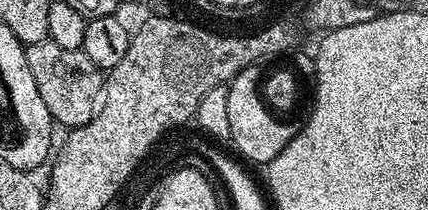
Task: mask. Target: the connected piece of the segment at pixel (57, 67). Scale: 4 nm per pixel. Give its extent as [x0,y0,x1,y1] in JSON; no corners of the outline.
[26,42,104,129]

